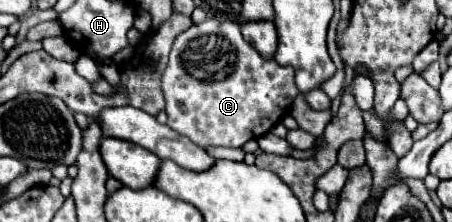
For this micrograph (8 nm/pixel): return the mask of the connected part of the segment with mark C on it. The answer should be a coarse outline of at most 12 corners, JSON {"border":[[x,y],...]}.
{"border":[[238,24],[178,34],[168,126],[240,148],[288,114],[294,68]]}

